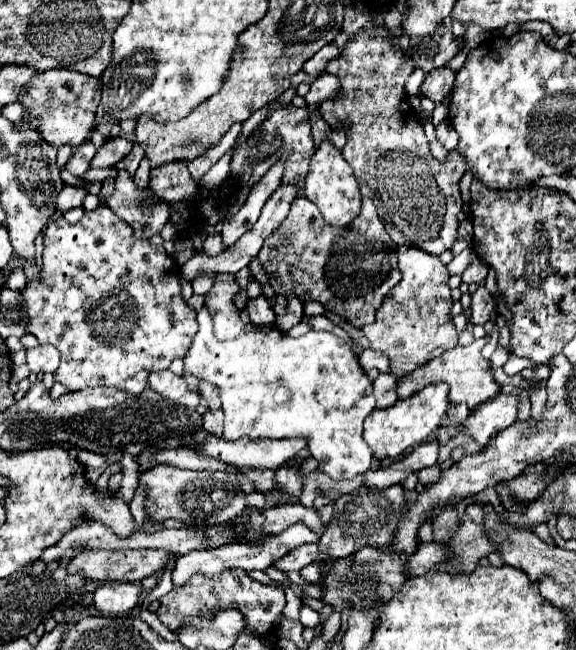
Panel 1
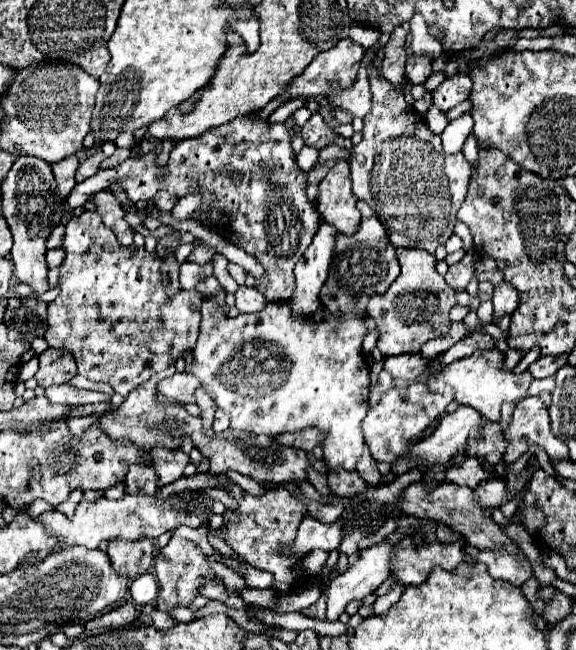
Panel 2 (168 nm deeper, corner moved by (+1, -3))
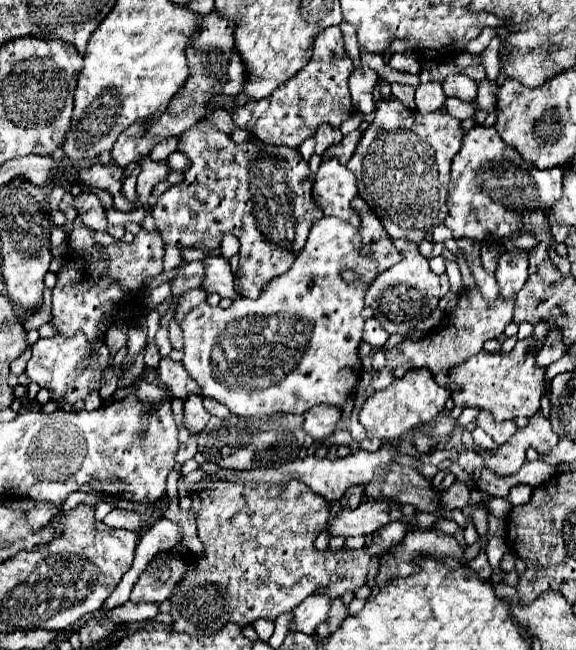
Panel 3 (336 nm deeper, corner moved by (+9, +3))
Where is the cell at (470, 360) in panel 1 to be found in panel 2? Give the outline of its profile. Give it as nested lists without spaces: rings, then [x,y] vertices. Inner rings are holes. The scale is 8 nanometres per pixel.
[[[497,349],[475,351],[473,355],[457,359],[453,363],[449,363],[437,375],[429,377],[427,379],[427,389],[429,391],[441,391],[445,385],[451,385],[455,389],[455,401],[457,403],[477,409],[489,421],[499,421],[501,405],[507,403],[507,401],[517,403],[523,397],[527,397],[527,389],[529,389],[529,383],[533,379],[527,371],[519,373],[519,375],[513,375],[511,371],[503,371],[501,363],[503,363],[503,353],[497,351]]]

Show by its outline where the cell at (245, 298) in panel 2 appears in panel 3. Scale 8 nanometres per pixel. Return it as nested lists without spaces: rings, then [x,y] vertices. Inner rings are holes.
[[[205,257],[203,259],[205,265],[205,277],[203,277],[203,289],[207,293],[219,293],[221,297],[229,297],[235,299],[237,291],[235,291],[235,275],[229,267],[229,261],[223,257]]]

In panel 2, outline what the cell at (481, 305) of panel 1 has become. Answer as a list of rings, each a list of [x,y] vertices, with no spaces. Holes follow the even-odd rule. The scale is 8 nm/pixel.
[[[501,283],[495,287],[491,301],[493,301],[493,321],[497,321],[499,317],[509,315],[511,311],[517,309],[519,295],[517,295],[515,287],[511,287],[509,283]]]

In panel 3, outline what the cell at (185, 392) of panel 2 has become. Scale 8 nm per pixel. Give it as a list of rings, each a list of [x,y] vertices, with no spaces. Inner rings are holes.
[[[165,357],[161,359],[157,371],[159,371],[159,381],[171,391],[175,399],[185,401],[189,395],[201,395],[201,387],[189,377],[183,363]]]

